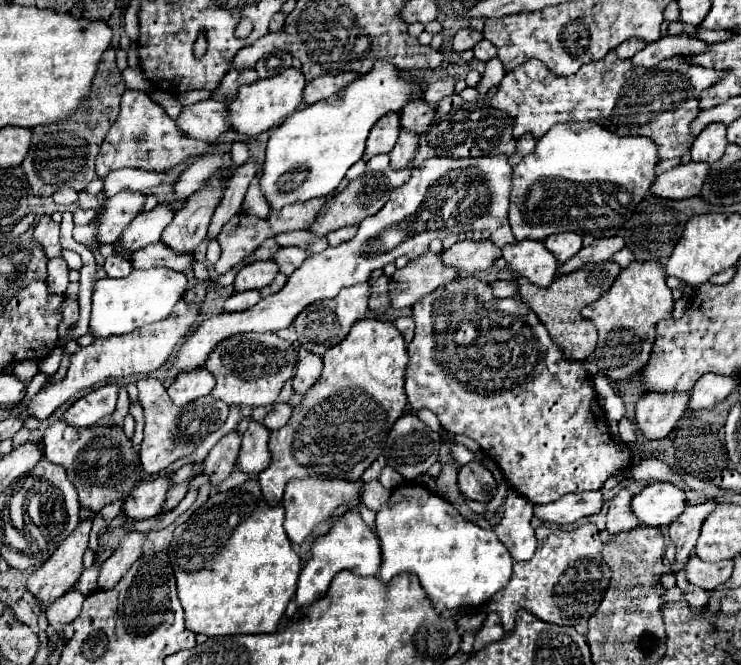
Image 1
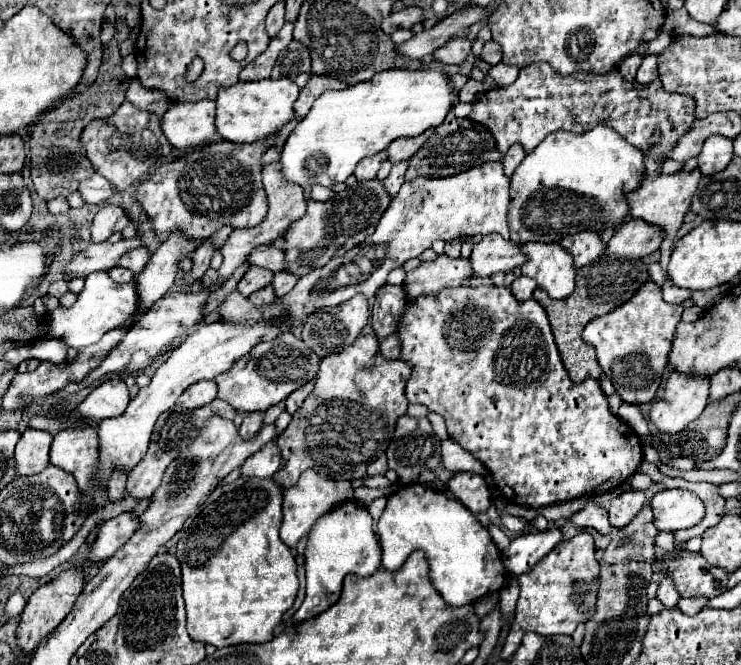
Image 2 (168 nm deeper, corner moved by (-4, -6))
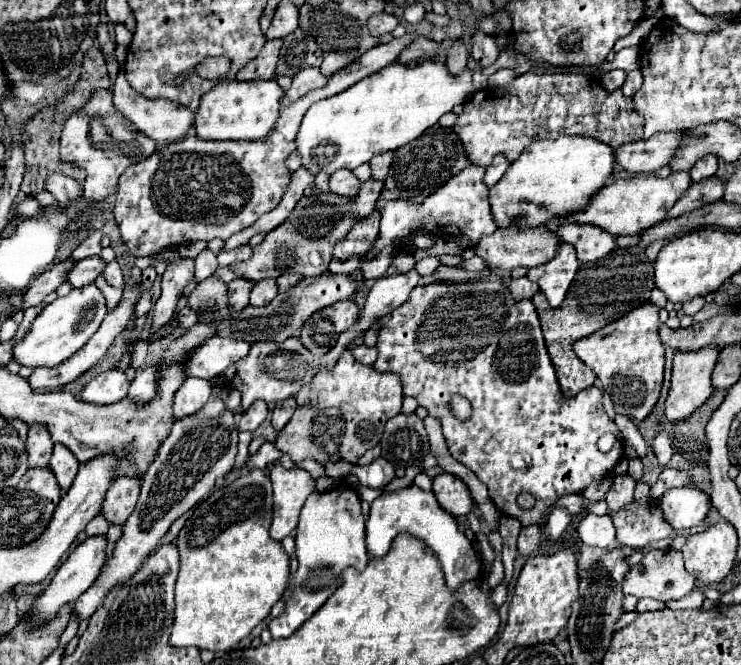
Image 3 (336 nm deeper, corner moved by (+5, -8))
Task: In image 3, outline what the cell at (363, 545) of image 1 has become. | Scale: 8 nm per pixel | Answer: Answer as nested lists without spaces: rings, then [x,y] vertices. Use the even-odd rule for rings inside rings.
[[[334,488],[328,492],[316,492],[308,496],[300,522],[296,528],[296,586],[292,598],[286,602],[286,610],[270,622],[272,638],[292,636],[318,608],[336,592],[342,584],[342,570],[352,566],[354,570],[364,570],[368,564],[368,552],[364,544],[364,516],[360,512],[358,492],[352,488]]]

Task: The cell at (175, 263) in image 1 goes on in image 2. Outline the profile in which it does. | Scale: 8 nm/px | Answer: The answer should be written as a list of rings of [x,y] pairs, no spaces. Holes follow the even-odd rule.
[[[135,248],[135,250],[129,250],[129,254],[123,254],[117,260],[117,266],[129,268],[133,274],[139,274],[145,268],[147,260],[149,260],[149,252],[145,248]]]

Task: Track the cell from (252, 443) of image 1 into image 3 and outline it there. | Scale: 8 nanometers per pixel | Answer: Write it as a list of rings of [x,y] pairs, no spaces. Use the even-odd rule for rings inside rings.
[[[264,442],[264,444],[258,448],[258,452],[252,454],[252,456],[246,460],[246,468],[244,468],[244,470],[256,470],[256,468],[266,470],[266,468],[270,468],[274,462],[278,462],[280,456],[282,456],[282,454],[274,448],[272,442]]]

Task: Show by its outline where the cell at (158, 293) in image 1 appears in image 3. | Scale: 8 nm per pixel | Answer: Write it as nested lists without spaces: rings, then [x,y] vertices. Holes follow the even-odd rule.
[[[88,284],[84,288],[74,288],[68,296],[56,298],[48,304],[28,328],[24,340],[14,348],[14,360],[24,366],[56,366],[64,362],[72,352],[80,350],[100,328],[106,316],[106,300],[96,284]]]

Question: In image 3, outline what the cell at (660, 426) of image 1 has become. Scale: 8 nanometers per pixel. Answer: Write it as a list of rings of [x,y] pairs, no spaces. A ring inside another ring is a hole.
[[[702,348],[696,352],[676,352],[674,354],[674,366],[672,366],[672,380],[668,398],[664,402],[664,414],[668,422],[680,422],[686,420],[696,408],[700,408],[712,394],[712,382],[710,374],[718,358],[718,348]]]

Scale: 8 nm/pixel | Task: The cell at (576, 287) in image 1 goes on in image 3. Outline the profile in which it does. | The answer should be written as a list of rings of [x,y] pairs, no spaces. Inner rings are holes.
[[[632,246],[632,248],[616,248],[598,262],[580,264],[562,306],[544,308],[546,302],[544,302],[542,292],[538,292],[532,298],[542,322],[548,354],[556,368],[560,388],[564,390],[566,396],[576,396],[580,390],[592,386],[596,380],[596,374],[584,362],[580,362],[580,358],[574,354],[572,344],[578,338],[588,336],[600,330],[604,324],[624,316],[632,308],[648,302],[652,288],[654,288],[654,264],[646,258],[640,246]]]

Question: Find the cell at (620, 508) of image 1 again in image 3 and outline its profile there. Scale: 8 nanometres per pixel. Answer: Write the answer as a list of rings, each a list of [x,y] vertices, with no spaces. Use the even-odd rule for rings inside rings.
[[[616,476],[610,490],[606,492],[606,504],[608,504],[608,514],[616,514],[618,510],[626,508],[632,502],[636,482],[630,476]]]

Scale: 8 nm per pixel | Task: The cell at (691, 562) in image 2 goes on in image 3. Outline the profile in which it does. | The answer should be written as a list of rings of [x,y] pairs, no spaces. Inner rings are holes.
[[[666,548],[666,550],[648,552],[638,564],[634,564],[628,570],[628,576],[624,580],[624,594],[634,594],[638,598],[650,596],[660,602],[670,602],[670,600],[680,600],[692,594],[696,586],[698,586],[698,580],[684,568],[682,554],[674,548]]]

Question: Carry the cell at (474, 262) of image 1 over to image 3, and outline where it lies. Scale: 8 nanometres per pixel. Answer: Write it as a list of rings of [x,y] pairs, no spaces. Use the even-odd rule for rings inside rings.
[[[508,228],[508,230],[496,230],[490,236],[484,236],[476,246],[474,246],[474,254],[480,256],[486,266],[494,272],[510,272],[518,266],[522,268],[534,268],[544,264],[546,260],[550,260],[554,256],[556,244],[560,244],[556,240],[556,234],[548,228],[548,232],[516,232],[516,228]]]

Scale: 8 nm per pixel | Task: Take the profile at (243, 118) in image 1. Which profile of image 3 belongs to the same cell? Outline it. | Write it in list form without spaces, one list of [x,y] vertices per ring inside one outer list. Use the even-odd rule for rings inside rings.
[[[222,80],[202,96],[194,124],[196,134],[202,140],[258,140],[276,124],[282,96],[284,90],[276,80]]]

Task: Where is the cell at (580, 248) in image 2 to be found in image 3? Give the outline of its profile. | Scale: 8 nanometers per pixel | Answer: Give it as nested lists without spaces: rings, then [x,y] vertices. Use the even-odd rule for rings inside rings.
[[[562,224],[556,236],[576,248],[580,262],[594,262],[616,248],[614,236],[592,224]]]

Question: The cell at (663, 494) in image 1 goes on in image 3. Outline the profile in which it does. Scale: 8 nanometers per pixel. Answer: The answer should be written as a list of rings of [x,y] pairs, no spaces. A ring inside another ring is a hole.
[[[674,488],[668,490],[658,500],[664,520],[672,524],[672,528],[692,528],[698,526],[710,512],[708,508],[708,494],[696,488]]]

